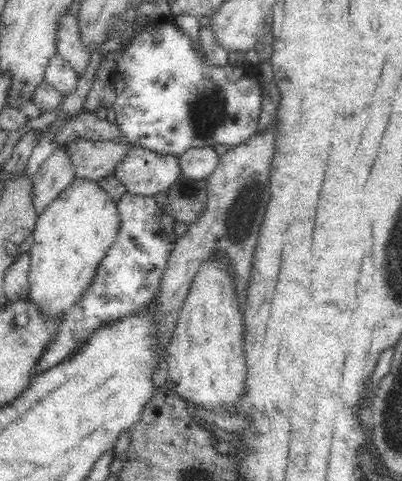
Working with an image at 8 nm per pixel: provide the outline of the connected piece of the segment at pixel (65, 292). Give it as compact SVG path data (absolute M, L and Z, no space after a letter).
M75 178L34 225L28 300L44 320L62 320L89 290L101 260L115 242L120 225L118 208L97 181Z

